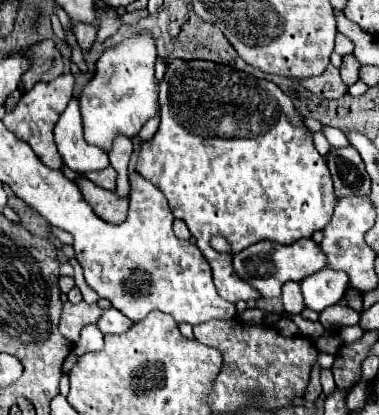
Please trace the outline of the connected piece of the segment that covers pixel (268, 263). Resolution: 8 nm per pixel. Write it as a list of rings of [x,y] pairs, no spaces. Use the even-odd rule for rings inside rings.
[[[299,239],[293,245],[279,245],[273,241],[259,241],[241,253],[233,255],[233,267],[237,275],[257,289],[263,297],[281,297],[281,287],[285,281],[301,281],[327,265],[327,255],[319,251],[313,239]]]

